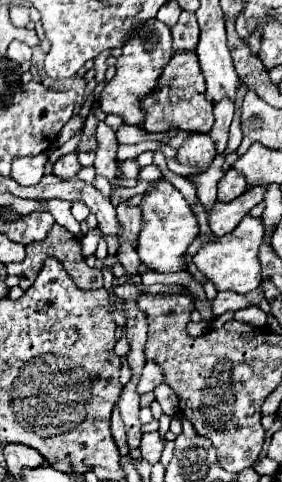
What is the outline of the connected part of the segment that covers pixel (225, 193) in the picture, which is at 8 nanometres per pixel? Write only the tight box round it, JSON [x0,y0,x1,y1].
[217,168,247,202]

